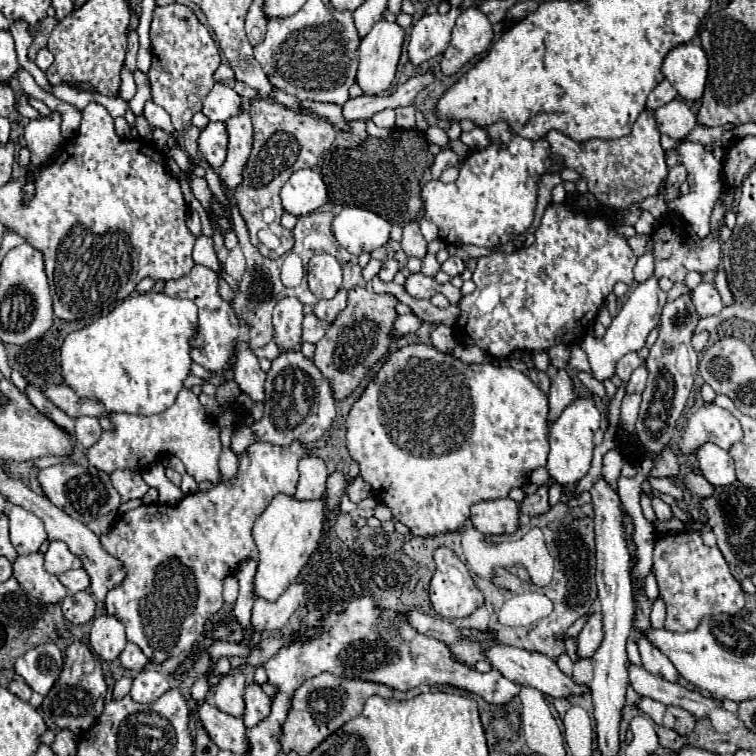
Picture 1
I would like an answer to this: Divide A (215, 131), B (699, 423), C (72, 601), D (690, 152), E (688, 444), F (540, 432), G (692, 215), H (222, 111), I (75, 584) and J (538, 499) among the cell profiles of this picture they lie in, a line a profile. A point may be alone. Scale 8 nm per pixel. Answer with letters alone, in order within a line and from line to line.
A
B E
C
D G
F
H
I
J

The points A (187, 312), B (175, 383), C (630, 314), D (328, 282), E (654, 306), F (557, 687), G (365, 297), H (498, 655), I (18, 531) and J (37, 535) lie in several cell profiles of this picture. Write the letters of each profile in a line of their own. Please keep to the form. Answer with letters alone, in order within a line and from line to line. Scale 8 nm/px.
A B
C E
D
F H
G
I J

